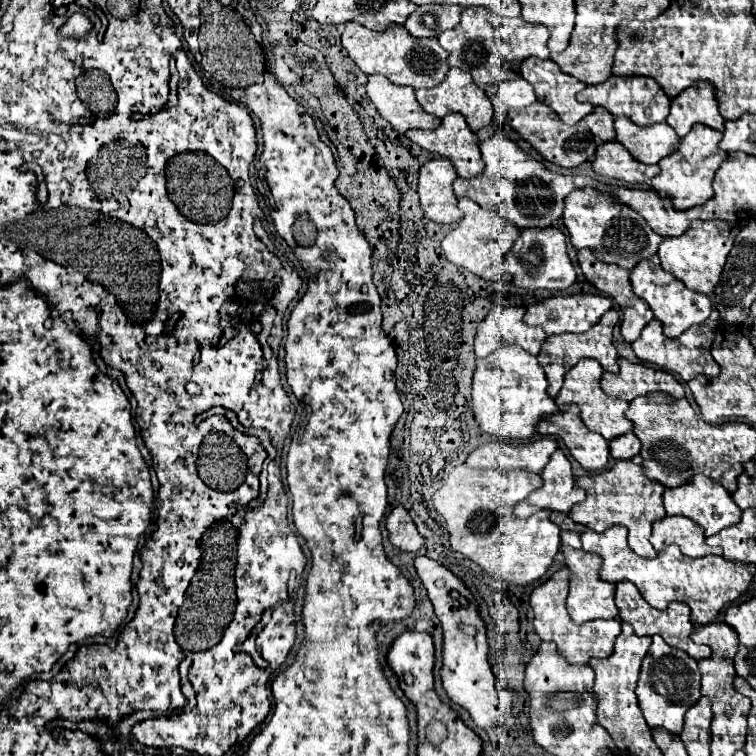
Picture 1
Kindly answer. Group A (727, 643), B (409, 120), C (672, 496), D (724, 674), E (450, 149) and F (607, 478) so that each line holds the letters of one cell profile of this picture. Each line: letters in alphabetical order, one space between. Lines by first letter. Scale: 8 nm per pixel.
A D
B
C
E
F

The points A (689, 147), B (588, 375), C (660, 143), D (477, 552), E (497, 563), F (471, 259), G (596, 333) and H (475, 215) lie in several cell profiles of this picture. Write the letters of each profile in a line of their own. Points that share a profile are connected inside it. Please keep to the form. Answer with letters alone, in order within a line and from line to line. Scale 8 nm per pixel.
A
B
C
D E
F H
G

